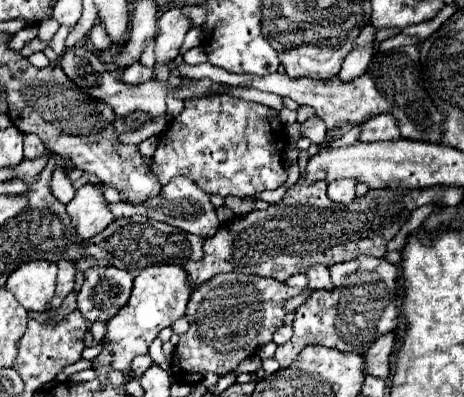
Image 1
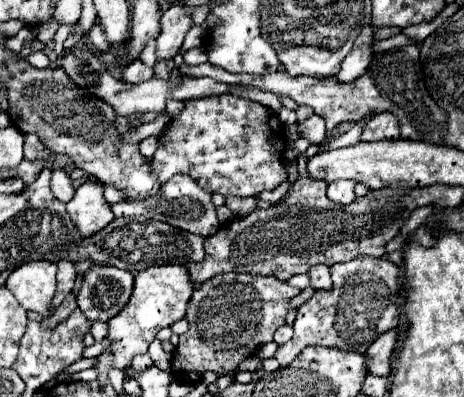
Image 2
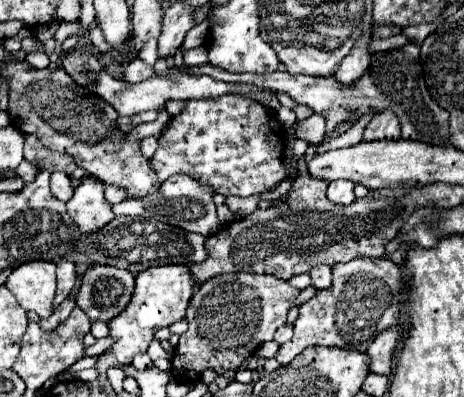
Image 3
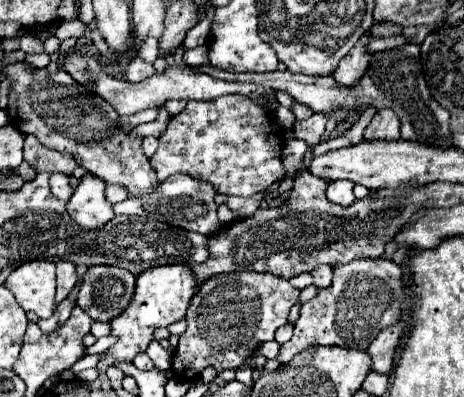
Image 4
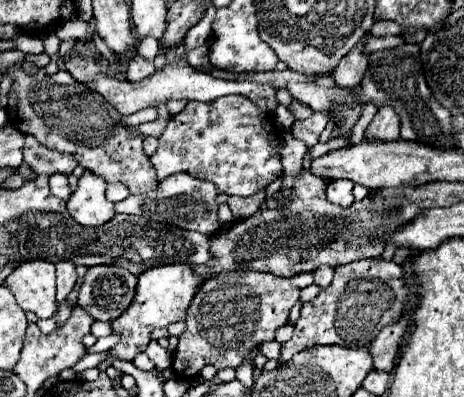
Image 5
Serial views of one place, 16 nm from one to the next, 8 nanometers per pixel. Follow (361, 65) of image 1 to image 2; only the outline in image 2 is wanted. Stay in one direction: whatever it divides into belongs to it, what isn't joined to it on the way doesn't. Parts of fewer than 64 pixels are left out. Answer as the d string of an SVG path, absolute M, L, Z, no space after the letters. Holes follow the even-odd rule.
M368 26L368 28L364 28L364 32L360 32L352 52L344 58L342 68L336 74L336 78L340 82L352 82L366 72L366 68L370 64L370 58L372 58L372 48L370 48L372 42L374 42L374 28Z

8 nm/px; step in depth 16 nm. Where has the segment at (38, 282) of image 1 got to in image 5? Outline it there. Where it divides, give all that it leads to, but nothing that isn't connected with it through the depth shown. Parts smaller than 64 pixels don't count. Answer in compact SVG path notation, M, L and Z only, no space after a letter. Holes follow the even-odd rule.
M34 260L20 264L4 282L14 294L22 310L34 312L38 318L50 318L56 308L56 276L54 264L46 260Z

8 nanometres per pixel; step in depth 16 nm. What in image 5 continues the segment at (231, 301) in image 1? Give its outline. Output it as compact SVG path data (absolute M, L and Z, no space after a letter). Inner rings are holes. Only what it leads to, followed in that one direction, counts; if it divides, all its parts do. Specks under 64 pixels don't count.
M226 272L208 278L198 288L192 304L188 306L188 314L186 314L188 328L184 334L180 334L178 348L172 354L174 374L180 376L176 380L192 380L194 376L200 374L200 370L206 364L216 366L216 370L238 368L254 348L262 346L268 340L274 340L276 330L288 322L288 312L298 302L298 296L300 296L300 288L294 288L288 282L288 278L280 278L268 272Z

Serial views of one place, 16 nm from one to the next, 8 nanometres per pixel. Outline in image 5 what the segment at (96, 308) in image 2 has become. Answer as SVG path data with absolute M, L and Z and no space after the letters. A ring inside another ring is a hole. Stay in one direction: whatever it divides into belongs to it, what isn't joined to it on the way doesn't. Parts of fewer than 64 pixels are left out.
M90 266L78 294L78 306L94 320L116 320L132 302L136 276L118 266Z

